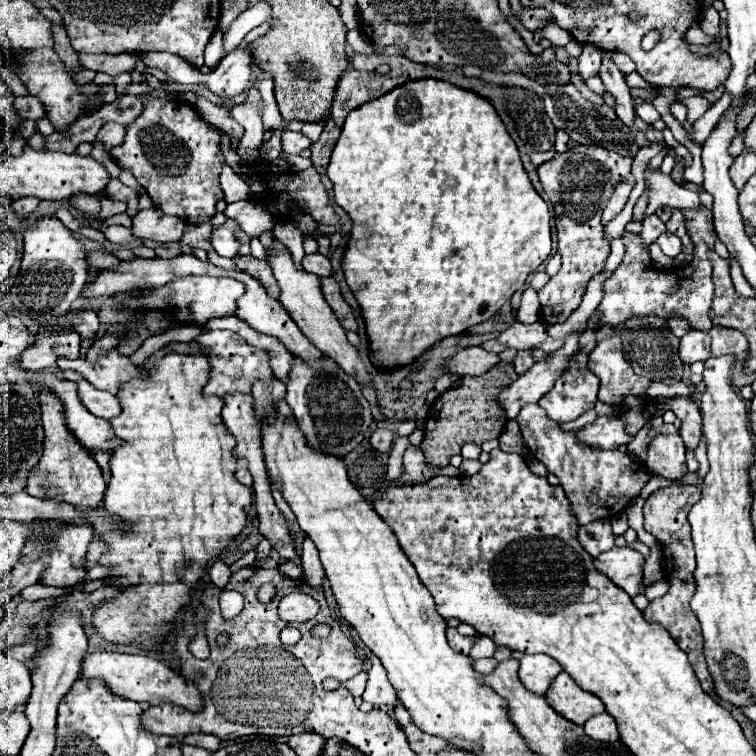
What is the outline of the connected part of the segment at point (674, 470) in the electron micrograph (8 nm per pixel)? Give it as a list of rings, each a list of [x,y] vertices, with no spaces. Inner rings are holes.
[[[655,436],[651,440],[645,466],[669,480],[679,480],[687,472],[683,440],[679,436]]]

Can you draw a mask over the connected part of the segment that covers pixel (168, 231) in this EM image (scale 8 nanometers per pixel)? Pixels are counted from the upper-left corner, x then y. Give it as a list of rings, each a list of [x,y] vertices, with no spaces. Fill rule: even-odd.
[[[157,208],[139,210],[139,214],[133,218],[133,236],[155,240],[161,244],[179,242],[183,236],[183,220],[175,216],[167,216]]]

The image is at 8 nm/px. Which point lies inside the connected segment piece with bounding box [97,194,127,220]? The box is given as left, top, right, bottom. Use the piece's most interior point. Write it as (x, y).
(108, 207)

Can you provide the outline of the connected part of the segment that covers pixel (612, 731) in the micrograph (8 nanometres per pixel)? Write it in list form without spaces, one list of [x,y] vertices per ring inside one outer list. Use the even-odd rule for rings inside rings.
[[[607,712],[591,716],[585,722],[585,734],[589,734],[593,740],[599,740],[599,742],[615,742],[615,740],[619,740],[617,724],[615,724],[613,716],[607,714]]]

